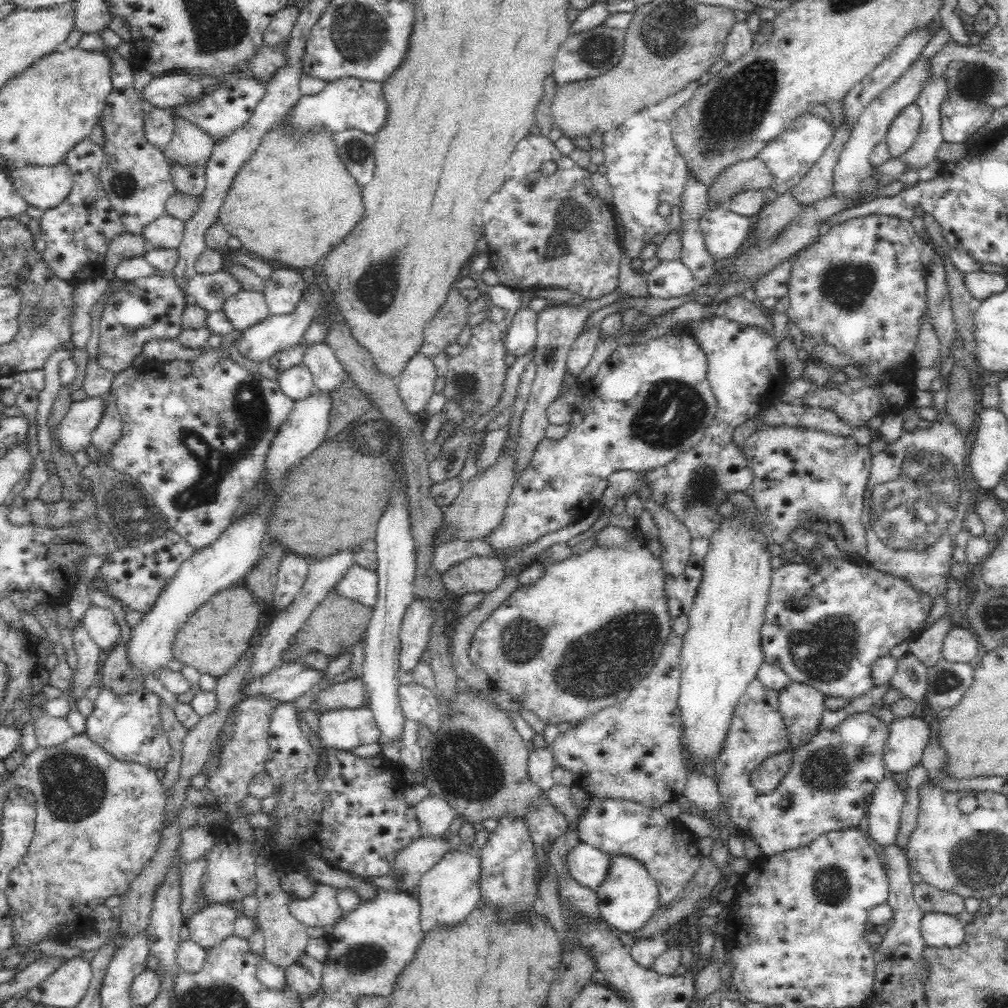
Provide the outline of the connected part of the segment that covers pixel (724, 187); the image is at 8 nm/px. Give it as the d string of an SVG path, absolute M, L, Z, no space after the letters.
M755 157L731 164L721 172L720 176L708 188L712 203L728 208L729 200L745 190L770 189L774 184L774 173L760 158Z

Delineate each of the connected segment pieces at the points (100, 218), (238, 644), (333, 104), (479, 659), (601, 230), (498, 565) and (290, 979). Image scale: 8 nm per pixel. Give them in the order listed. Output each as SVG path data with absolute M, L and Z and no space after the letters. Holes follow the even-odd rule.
M89 138L76 144L64 162L72 171L73 186L62 204L46 210L40 218L42 231L39 244L43 259L51 268L51 274L73 283L102 275L108 243L115 234L125 231L118 212L98 178L104 158L103 148Z
M243 583L218 592L206 600L206 603L202 604L196 612L193 612L186 620L186 624L178 630L172 644L173 658L181 662L183 666L193 666L202 674L210 674L214 677L222 676L239 659L245 648L250 645L250 638L254 636L262 611L260 605Z
M346 76L328 81L324 90L310 96L300 96L298 102L288 110L288 114L278 123L289 136L306 139L314 132L327 129L340 132L350 128L358 128L368 134L376 134L384 126L388 114L388 106L383 94L383 85L378 81L362 80L356 76Z
M649 499L643 502L646 509L654 515L658 529L660 529L660 541L662 541L662 556L656 560L650 555L645 544L636 537L636 532L632 534L634 540L622 548L596 548L593 546L590 550L580 554L573 555L566 560L556 561L545 568L544 574L531 586L519 587L514 590L510 597L502 602L489 616L474 630L472 640L470 640L467 653L471 664L474 667L482 668L489 676L492 686L505 690L512 700L520 707L535 712L536 716L546 724L558 724L559 722L569 722L576 724L584 718L614 704L623 702L630 695L635 686L650 672L650 669L656 664L658 657L666 638L672 634L672 628L669 628L670 615L666 605L666 597L662 591L662 582L664 576L680 576L684 572L691 556L691 536L689 530L680 522L669 510L663 506L658 506Z
M528 135L517 145L516 151L506 161L504 171L506 180L486 203L483 214L483 234L487 240L490 254L491 268L499 276L499 282L506 286L518 289L523 293L527 293L534 288L539 287L560 287L568 288L574 291L577 300L597 299L601 296L608 295L616 288L618 289L618 272L620 268L621 255L619 249L618 233L616 232L616 220L612 215L612 209L602 199L598 197L598 193L593 189L591 173L586 168L580 168L569 156L563 156L547 137L542 135ZM542 161L554 161L557 164L557 171L551 176L544 175L539 170Z
M470 556L442 574L442 585L458 598L470 593L491 592L504 579L503 560L490 556Z
M306 951L285 968L285 982L304 1000L308 994L321 986L323 963Z

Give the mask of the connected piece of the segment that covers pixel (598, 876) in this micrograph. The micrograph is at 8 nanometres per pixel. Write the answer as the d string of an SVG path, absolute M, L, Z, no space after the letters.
M580 842L566 851L563 863L580 886L596 890L606 874L609 854L594 848L594 845Z

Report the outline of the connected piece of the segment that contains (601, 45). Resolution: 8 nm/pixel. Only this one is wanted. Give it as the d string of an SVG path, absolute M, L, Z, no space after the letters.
M606 23L587 28L585 31L571 32L560 45L552 66L552 74L556 86L566 86L570 81L584 80L601 76L612 70L622 56L624 56L624 44L626 31Z

